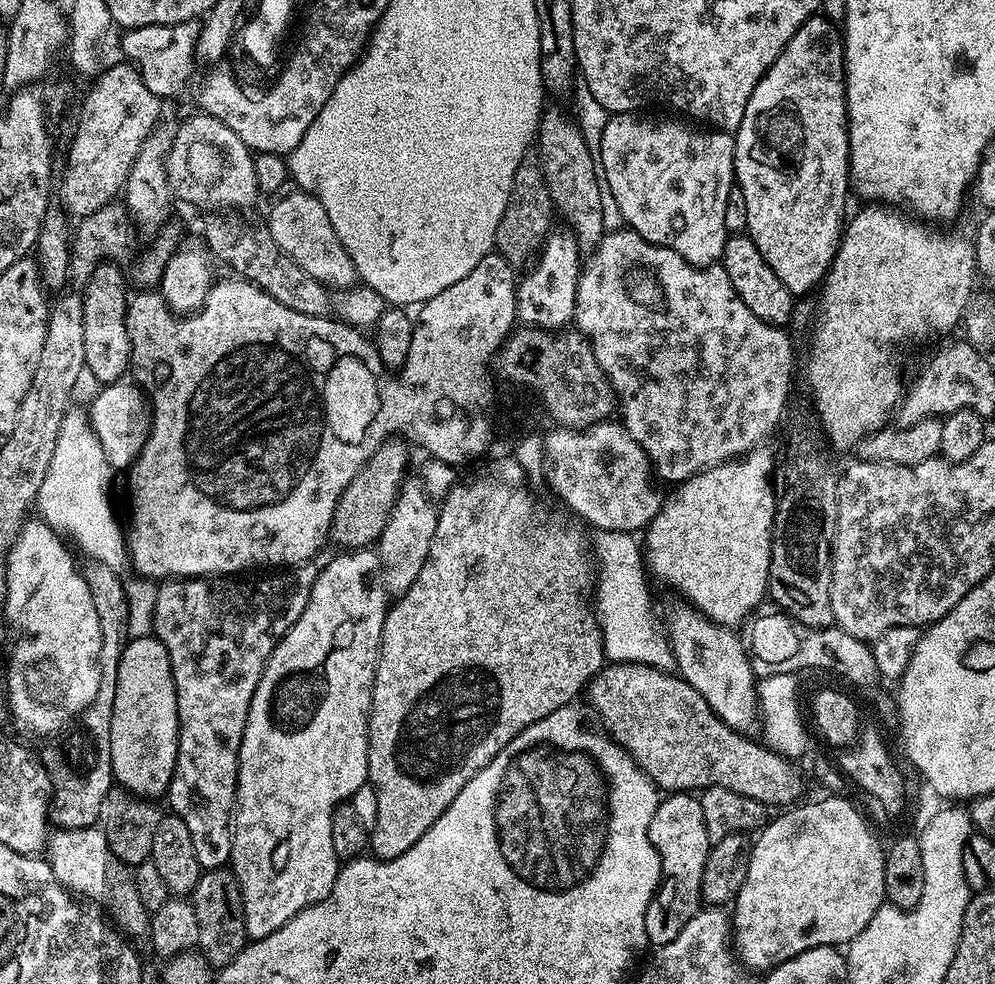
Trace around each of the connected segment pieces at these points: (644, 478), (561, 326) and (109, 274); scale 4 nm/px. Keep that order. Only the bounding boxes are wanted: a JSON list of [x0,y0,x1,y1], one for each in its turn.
[[543,423,662,534],[516,230,582,330],[82,262,132,385]]

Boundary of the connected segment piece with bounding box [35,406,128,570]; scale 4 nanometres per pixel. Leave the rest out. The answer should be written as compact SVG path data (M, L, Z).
M76 406L69 407L62 418L54 458L50 458L50 470L46 470L46 478L42 478L35 507L40 508L39 519L67 537L73 545L76 543L88 555L89 561L120 570L128 560L128 550L125 529L121 521L120 524L116 521L112 496L108 493L112 488L112 475L114 469L94 434L87 411L80 409L79 412Z

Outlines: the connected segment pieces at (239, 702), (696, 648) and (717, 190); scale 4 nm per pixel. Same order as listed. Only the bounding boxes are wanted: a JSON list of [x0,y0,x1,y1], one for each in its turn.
[[152,562,317,869],[666,602,758,733],[598,112,736,268]]

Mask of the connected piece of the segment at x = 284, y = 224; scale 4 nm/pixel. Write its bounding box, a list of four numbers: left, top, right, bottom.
[266,190,358,290]

